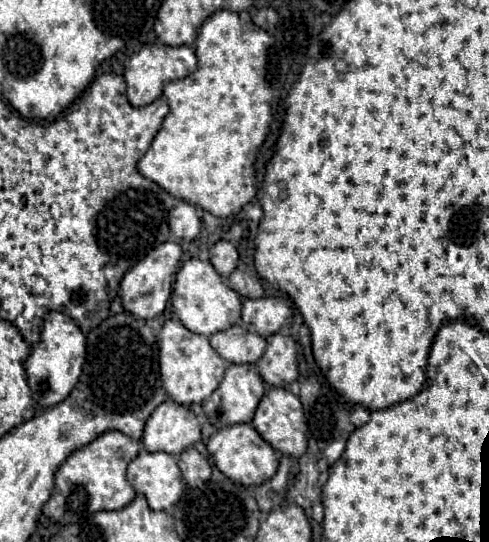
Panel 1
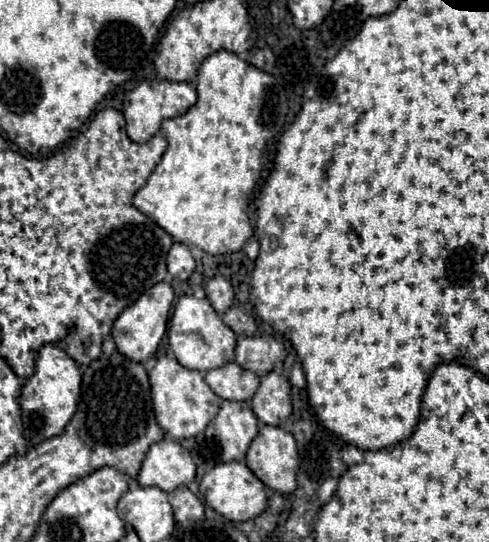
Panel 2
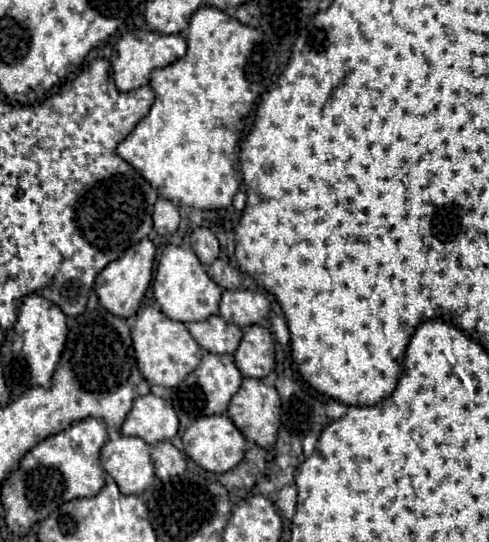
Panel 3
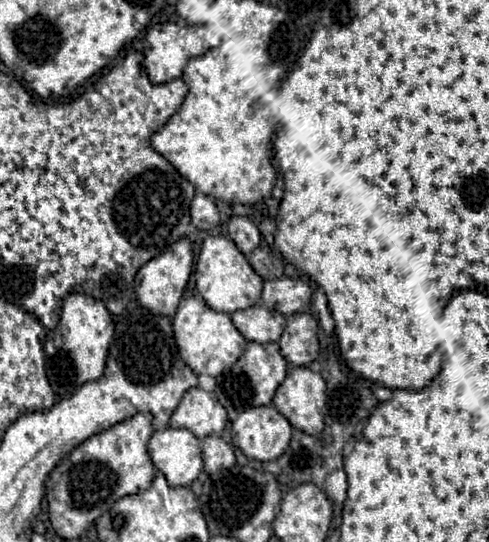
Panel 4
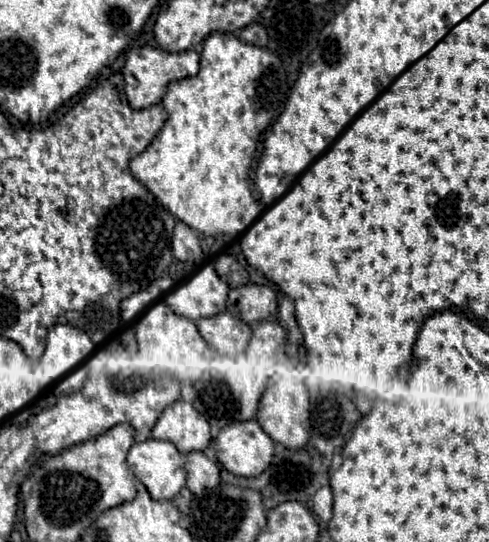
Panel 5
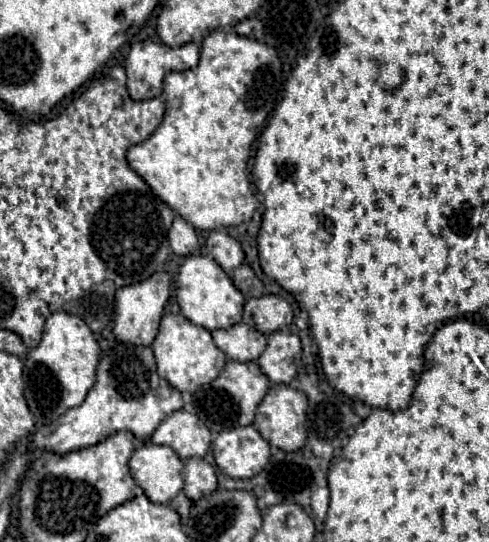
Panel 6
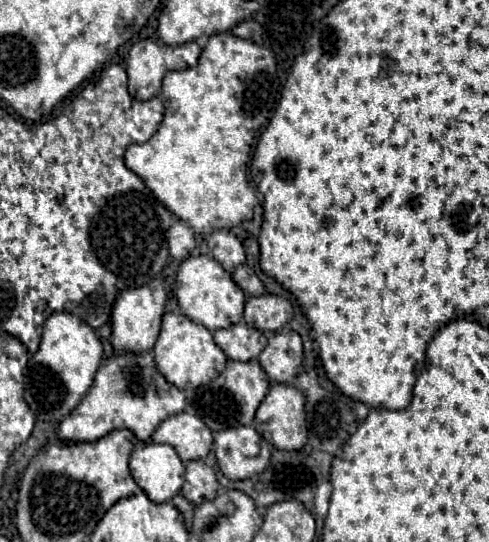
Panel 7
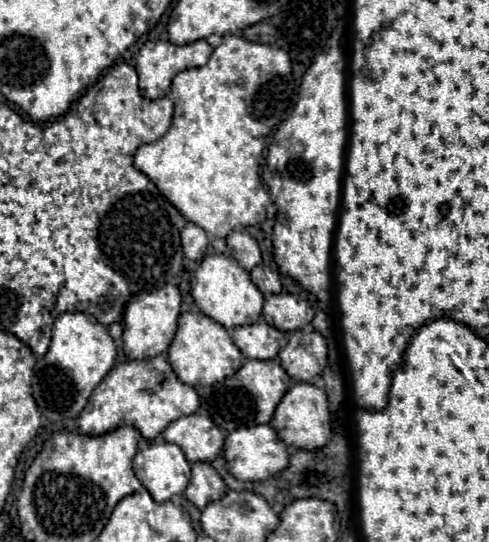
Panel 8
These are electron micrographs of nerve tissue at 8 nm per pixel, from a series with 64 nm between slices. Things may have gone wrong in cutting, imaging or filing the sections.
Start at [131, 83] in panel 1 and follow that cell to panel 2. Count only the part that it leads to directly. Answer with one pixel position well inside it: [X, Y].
[153, 100]

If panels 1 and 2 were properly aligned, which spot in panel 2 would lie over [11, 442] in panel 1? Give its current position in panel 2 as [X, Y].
[3, 475]

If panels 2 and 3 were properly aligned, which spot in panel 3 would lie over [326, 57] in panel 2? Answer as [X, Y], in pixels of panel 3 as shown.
[316, 12]

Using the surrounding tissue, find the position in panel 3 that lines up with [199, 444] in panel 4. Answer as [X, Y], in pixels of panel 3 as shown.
[151, 451]

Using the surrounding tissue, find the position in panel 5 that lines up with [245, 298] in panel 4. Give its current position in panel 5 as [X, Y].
[209, 305]

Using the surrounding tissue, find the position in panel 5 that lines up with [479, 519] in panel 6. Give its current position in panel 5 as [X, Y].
[482, 516]

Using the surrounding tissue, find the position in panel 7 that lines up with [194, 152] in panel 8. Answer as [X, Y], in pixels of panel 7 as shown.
[183, 152]

